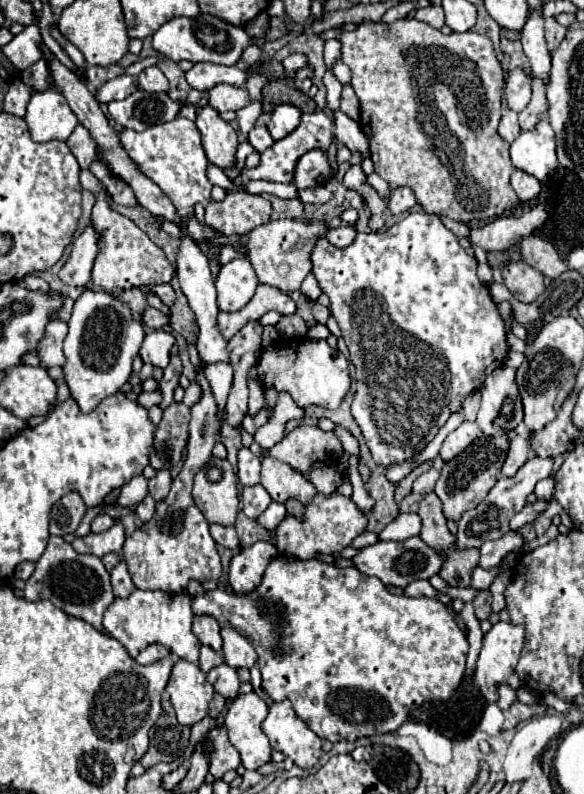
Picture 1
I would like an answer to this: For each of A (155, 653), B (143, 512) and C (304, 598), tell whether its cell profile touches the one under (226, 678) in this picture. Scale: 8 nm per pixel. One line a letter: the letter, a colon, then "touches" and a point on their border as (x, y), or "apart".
A: apart
B: apart
C: apart

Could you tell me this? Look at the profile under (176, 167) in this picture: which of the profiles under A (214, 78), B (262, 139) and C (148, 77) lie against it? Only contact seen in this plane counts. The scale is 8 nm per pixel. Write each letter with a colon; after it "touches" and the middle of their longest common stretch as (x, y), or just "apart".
A: apart
B: apart
C: apart

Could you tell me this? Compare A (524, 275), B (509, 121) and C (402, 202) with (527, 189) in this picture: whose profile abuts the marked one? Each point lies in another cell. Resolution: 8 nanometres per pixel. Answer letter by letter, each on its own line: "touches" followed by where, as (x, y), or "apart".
A: apart
B: apart
C: apart

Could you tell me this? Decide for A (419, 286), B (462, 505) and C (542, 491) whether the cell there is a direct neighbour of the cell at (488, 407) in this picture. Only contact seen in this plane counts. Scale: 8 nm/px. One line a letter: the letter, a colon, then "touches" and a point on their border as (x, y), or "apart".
A: touches (489, 374)
B: touches (495, 435)
C: apart

